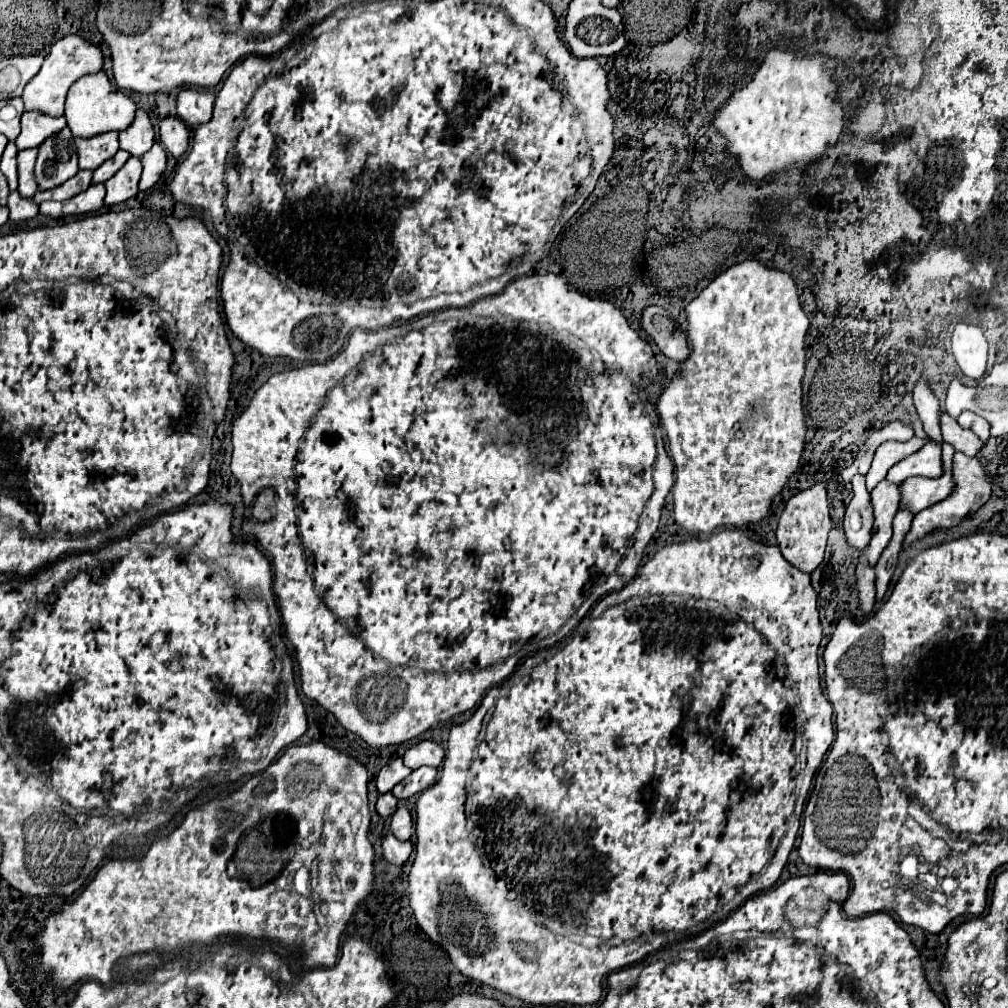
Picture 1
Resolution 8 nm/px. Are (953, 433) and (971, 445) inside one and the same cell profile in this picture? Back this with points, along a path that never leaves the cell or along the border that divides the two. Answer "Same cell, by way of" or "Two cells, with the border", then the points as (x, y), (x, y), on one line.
Same cell, by way of (962, 443)

